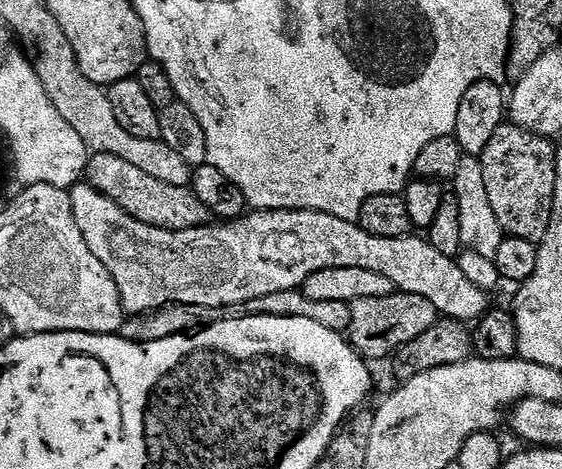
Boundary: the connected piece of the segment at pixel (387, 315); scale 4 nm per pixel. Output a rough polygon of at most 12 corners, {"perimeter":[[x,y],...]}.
{"perimeter":[[396,293],[351,304],[349,342],[364,359],[394,356],[441,316]]}

